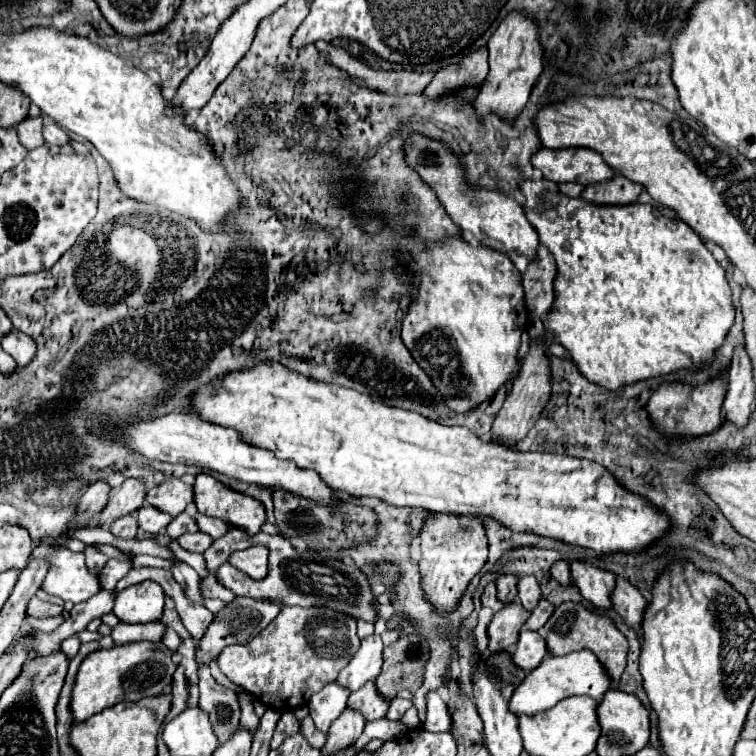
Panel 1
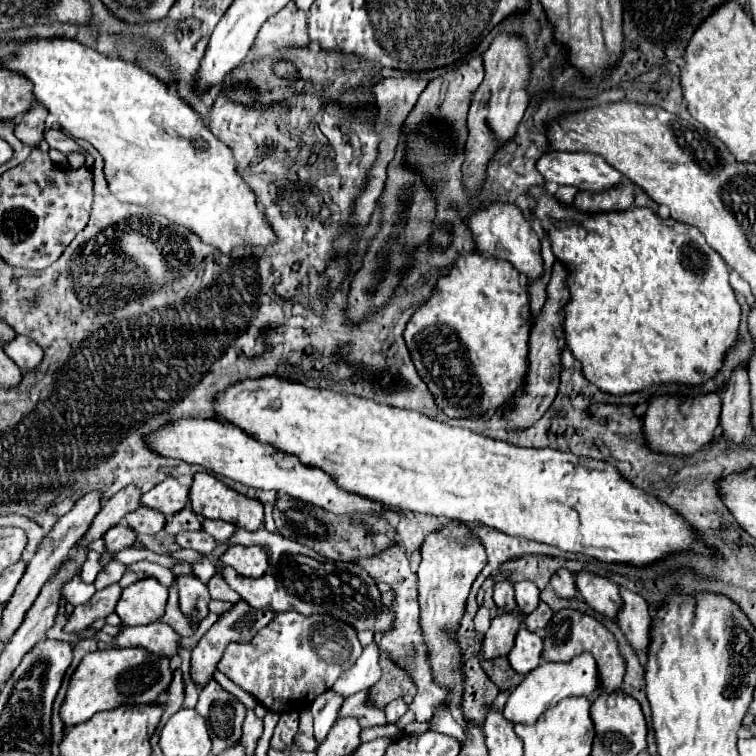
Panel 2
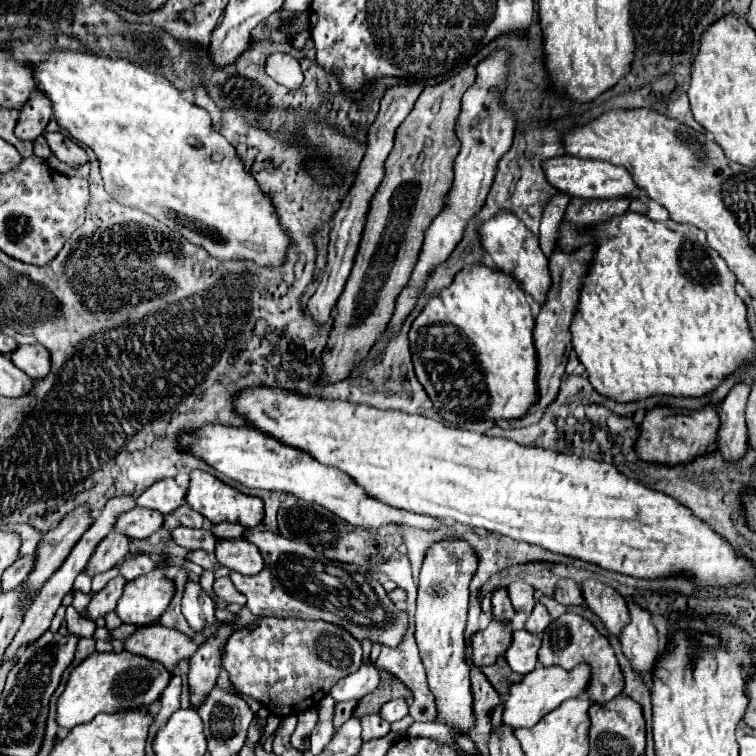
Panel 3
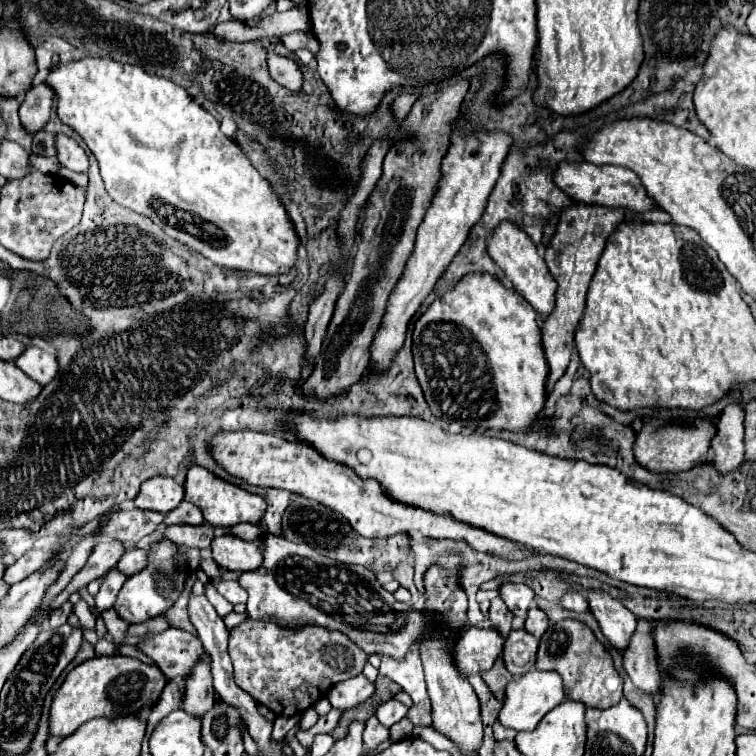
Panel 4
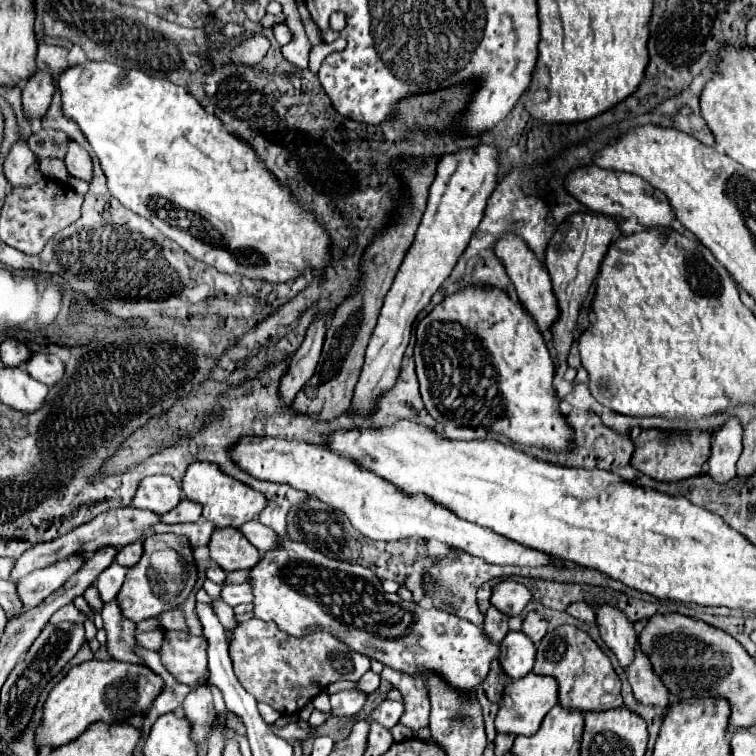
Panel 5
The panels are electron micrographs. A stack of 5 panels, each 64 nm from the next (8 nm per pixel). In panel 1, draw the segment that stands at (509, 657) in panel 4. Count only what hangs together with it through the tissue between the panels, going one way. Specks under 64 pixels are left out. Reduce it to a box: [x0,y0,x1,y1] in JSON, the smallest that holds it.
[512,628,546,672]

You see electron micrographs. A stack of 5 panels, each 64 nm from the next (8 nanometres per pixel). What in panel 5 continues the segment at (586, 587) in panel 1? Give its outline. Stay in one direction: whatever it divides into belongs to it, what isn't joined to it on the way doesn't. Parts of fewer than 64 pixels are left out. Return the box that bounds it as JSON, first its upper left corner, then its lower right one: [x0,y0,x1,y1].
[596,606,638,670]

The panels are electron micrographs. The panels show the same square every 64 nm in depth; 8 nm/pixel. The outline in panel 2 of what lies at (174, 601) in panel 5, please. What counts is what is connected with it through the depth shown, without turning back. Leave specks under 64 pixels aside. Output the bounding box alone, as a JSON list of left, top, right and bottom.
[116,578,168,626]

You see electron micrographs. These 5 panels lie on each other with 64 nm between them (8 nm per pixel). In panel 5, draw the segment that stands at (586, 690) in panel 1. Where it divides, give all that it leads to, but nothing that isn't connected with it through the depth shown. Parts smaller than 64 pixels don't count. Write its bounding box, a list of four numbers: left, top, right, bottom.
[496,674,556,736]

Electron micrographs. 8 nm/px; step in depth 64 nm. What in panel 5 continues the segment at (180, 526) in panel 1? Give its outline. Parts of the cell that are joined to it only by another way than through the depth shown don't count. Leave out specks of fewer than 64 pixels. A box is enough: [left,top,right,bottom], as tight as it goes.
[160,498,202,524]

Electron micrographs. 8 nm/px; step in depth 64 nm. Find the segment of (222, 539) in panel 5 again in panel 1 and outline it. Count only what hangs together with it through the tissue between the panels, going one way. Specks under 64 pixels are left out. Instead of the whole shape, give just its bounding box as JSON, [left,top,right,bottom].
[228,546,268,580]

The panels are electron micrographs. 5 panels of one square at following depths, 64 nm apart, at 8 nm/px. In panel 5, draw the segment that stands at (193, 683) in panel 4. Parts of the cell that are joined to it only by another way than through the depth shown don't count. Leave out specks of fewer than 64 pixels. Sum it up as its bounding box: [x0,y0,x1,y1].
[184,684,216,742]

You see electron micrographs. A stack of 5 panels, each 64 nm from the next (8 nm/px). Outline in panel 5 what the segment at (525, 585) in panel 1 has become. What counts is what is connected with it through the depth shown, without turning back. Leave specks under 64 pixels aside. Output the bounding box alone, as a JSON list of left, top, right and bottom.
[490,580,530,616]

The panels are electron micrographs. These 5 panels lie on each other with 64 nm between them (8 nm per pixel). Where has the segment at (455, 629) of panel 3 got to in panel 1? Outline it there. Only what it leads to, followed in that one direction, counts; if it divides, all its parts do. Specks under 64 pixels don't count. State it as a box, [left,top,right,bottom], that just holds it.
[420,514,488,614]

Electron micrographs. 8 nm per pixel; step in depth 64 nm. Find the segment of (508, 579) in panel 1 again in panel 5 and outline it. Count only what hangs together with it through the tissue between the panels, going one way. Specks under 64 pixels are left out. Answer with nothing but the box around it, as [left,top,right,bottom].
[482,606,508,644]

